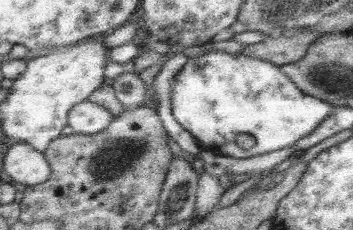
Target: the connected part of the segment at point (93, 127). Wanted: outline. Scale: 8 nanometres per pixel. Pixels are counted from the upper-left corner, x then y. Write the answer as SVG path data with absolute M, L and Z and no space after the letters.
M86 100L71 110L68 126L73 134L94 134L109 127L114 119L105 107Z

